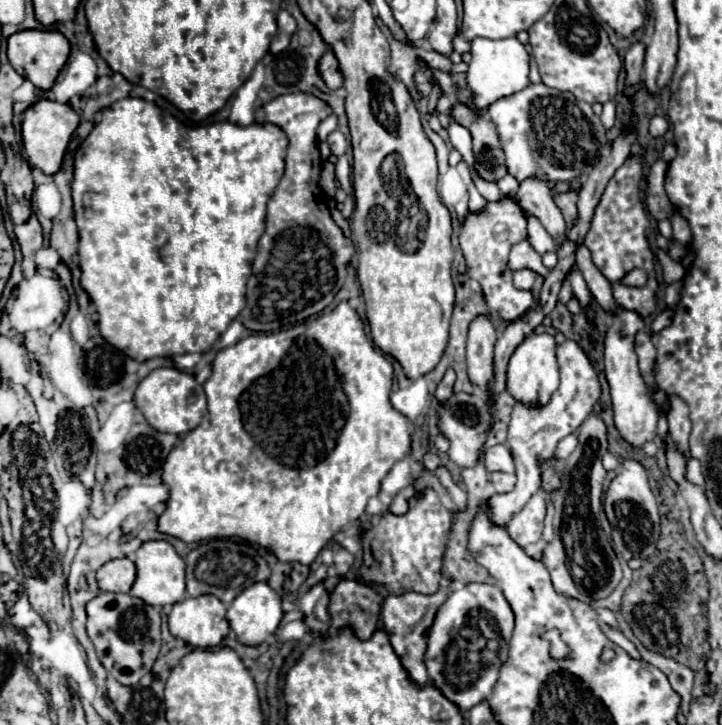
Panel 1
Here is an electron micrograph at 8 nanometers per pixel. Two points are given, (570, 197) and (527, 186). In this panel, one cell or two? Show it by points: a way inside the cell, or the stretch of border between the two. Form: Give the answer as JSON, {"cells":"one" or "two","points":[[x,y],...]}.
{"cells":"two","points":[[554,194],[555,203],[558,205],[558,208],[560,208],[560,210],[562,211],[565,221],[567,222],[567,225],[569,227]]}

